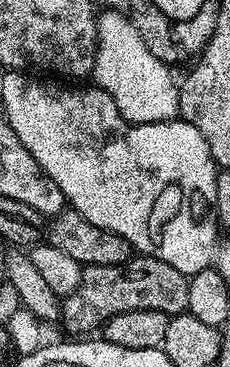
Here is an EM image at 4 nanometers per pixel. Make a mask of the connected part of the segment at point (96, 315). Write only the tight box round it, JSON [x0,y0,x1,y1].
[62,255,190,328]

